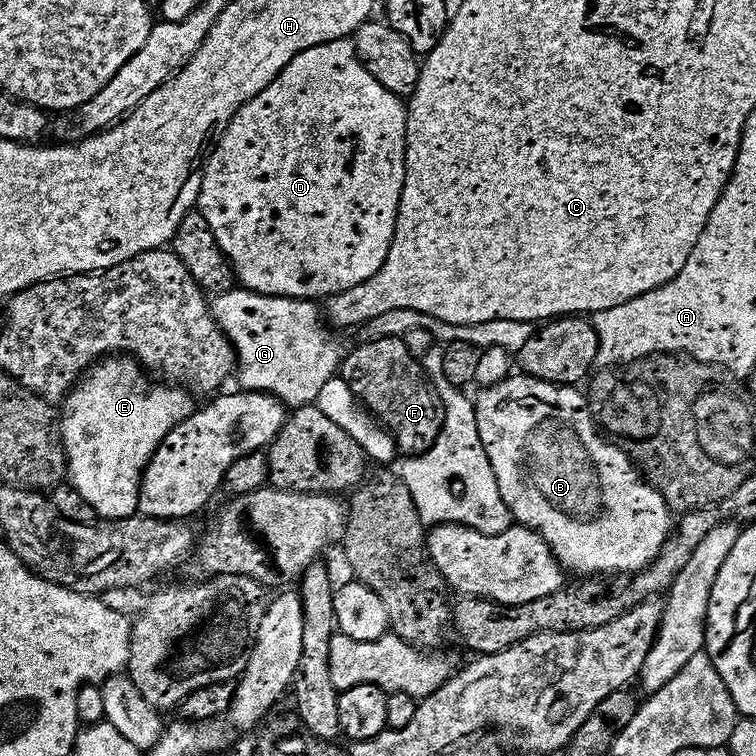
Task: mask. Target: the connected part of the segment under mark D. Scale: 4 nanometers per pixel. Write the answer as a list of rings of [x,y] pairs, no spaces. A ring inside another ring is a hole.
[[[334,40],[331,44],[319,44],[316,48],[298,53],[284,67],[280,77],[261,96],[255,96],[250,103],[240,109],[230,128],[233,136],[224,144],[224,156],[217,158],[216,165],[208,172],[208,180],[206,176],[203,181],[202,208],[204,204],[204,216],[208,219],[205,220],[206,227],[215,234],[218,246],[228,255],[228,260],[232,263],[237,281],[247,291],[256,292],[260,296],[284,296],[289,300],[320,302],[320,299],[323,301],[325,298],[338,295],[339,292],[349,292],[350,289],[367,283],[385,271],[384,263],[390,260],[390,255],[384,250],[384,240],[380,240],[380,244],[364,244],[364,248],[352,248],[352,252],[360,253],[359,256],[355,256],[353,261],[344,259],[344,184],[348,184],[348,180],[364,180],[364,172],[368,172],[368,184],[376,188],[376,200],[380,200],[380,204],[388,204],[388,208],[384,208],[388,216],[392,216],[392,208],[402,208],[402,201],[396,196],[396,192],[404,192],[406,187],[400,181],[400,160],[396,160],[396,164],[388,160],[388,168],[380,168],[380,164],[376,164],[376,180],[372,180],[372,164],[364,164],[364,108],[368,108],[368,104],[380,104],[380,108],[388,108],[388,112],[392,112],[392,120],[396,120],[396,128],[400,128],[400,132],[408,132],[405,101],[393,92],[387,92],[373,78],[370,70],[366,70],[366,66],[360,63],[355,47],[348,40]],[[380,172],[384,172],[384,176],[392,172],[392,180],[384,180]]]

